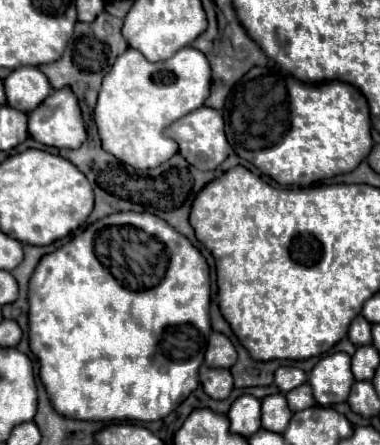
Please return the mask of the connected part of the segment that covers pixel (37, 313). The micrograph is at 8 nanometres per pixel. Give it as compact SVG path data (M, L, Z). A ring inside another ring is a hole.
M135 211L118 214L101 219L99 231L95 225L92 226L95 230L85 227L63 247L39 261L29 281L29 345L39 359L39 379L45 389L49 387L47 393L57 413L87 421L157 421L175 411L199 385L197 373L211 335L209 265L185 235L171 229L157 215ZM113 225L127 225L127 235L121 237L117 227L113 231Z

